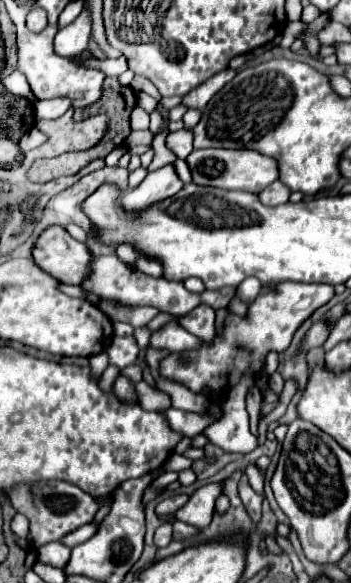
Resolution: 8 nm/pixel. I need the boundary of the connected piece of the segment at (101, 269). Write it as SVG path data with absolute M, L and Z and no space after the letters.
M110 255L110 257L94 257L94 261L92 261L92 273L84 281L82 287L88 289L90 293L98 295L98 297L114 299L114 301L130 305L130 307L134 307L134 305L150 305L150 307L156 307L156 309L160 309L164 313L172 313L172 315L186 315L188 311L192 311L200 303L206 303L206 305L210 305L214 310L227 308L230 299L234 297L234 291L237 290L236 287L224 287L216 291L205 290L204 293L196 295L196 293L190 293L178 281L166 281L166 279L146 277L144 273L138 273L136 269L132 269L126 263L122 263L114 255Z

